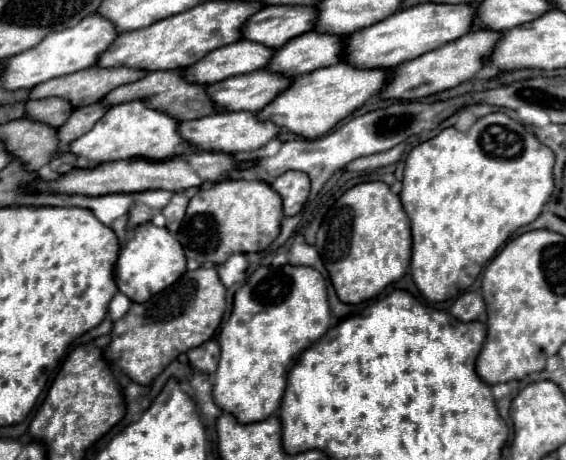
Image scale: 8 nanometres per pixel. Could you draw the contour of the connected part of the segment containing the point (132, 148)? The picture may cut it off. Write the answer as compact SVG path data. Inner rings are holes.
M130 101L130 103L120 103L110 107L104 117L82 137L70 143L68 153L76 157L84 157L90 163L108 163L108 161L118 161L118 159L130 159L130 157L144 157L144 159L168 159L174 155L176 147L184 145L184 139L176 131L178 121L148 109L142 101Z

